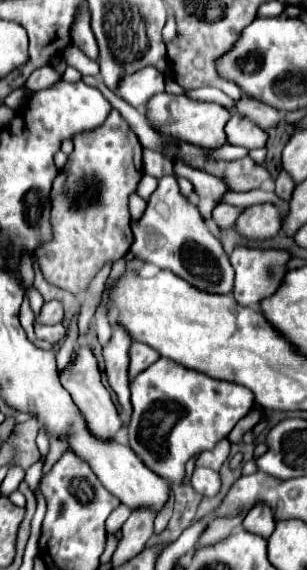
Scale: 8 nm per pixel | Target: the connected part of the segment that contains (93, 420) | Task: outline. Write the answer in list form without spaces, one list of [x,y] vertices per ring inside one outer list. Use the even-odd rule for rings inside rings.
[[[78,346],[78,360],[74,364],[68,364],[60,376],[62,386],[72,394],[74,404],[78,406],[78,410],[82,412],[86,424],[88,424],[88,432],[98,438],[98,440],[114,440],[122,428],[122,420],[116,412],[116,406],[110,400],[108,390],[102,386],[100,382],[100,370],[98,370],[98,362],[94,358],[94,354],[90,352],[90,348],[86,346]]]

